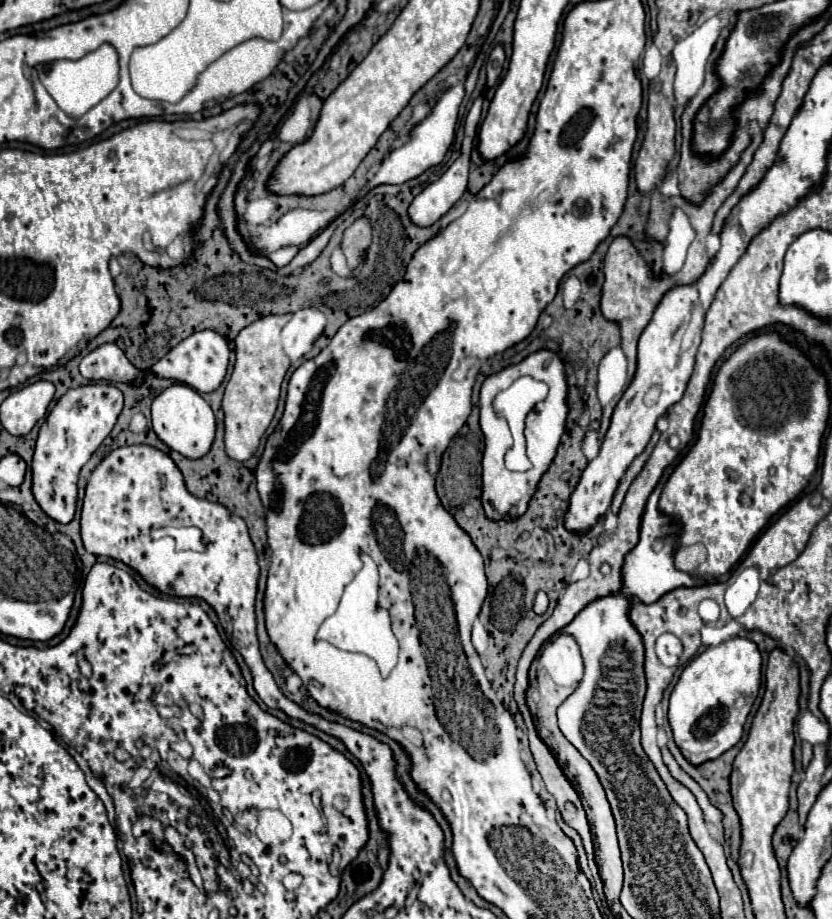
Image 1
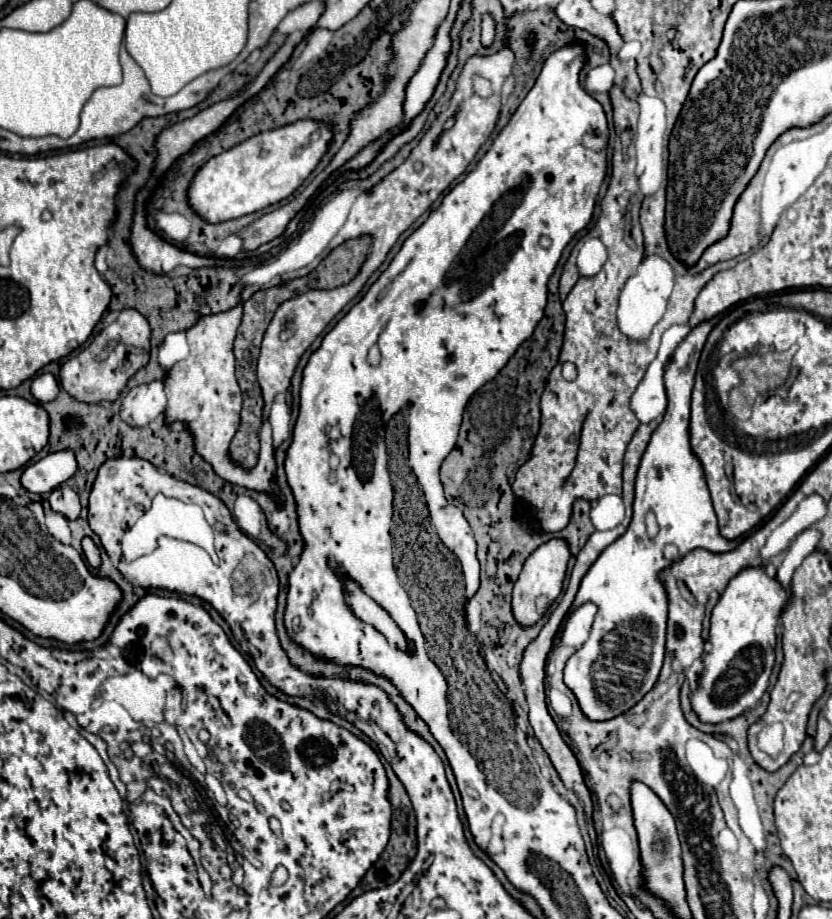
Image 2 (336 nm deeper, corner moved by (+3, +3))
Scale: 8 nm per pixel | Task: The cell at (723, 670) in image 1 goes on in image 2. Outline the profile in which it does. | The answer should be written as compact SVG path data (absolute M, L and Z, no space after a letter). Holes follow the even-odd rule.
M760 567L740 571L728 583L712 609L708 633L712 649L702 657L704 673L698 679L696 691L690 695L690 705L702 723L718 725L736 719L760 701L774 667L776 623L786 599L788 593L780 583L770 579Z

